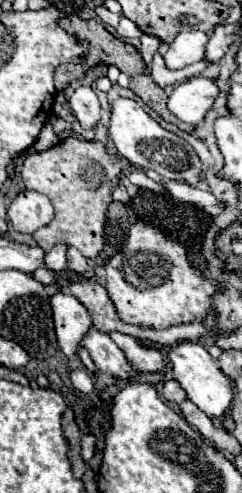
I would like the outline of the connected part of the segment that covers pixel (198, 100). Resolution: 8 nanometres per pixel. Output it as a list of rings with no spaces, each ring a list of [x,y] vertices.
[[[194,76],[174,86],[168,98],[168,110],[182,122],[198,124],[218,98],[218,86],[212,78]]]

